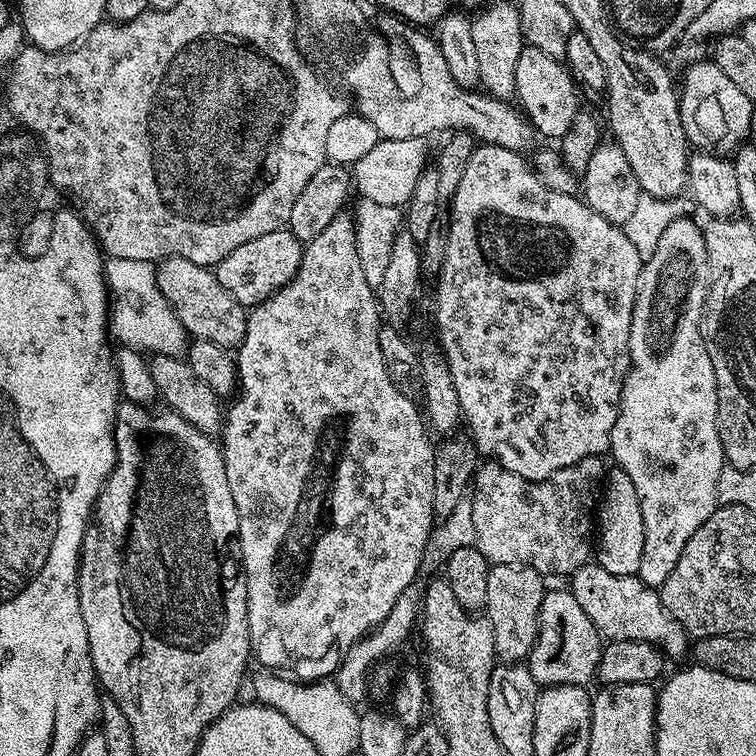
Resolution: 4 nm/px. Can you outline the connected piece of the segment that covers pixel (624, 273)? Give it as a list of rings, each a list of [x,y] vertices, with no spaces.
[[[481,143],[476,146],[473,153],[470,154],[470,160],[466,164],[466,170],[463,171],[462,182],[458,185],[458,190],[451,201],[452,221],[449,224],[449,246],[446,249],[445,261],[442,262],[440,275],[435,278],[436,293],[432,296],[432,320],[436,323],[436,336],[440,339],[439,351],[442,353],[442,359],[448,365],[450,378],[454,380],[454,390],[458,392],[458,406],[462,417],[463,427],[468,427],[467,435],[470,437],[473,447],[481,457],[491,458],[495,463],[500,464],[506,470],[518,474],[527,480],[545,480],[550,478],[558,470],[566,470],[566,466],[574,466],[574,462],[582,462],[582,458],[587,456],[603,457],[609,451],[608,443],[610,434],[614,430],[614,422],[620,413],[620,395],[624,379],[628,373],[630,362],[630,322],[634,318],[634,298],[638,290],[638,278],[642,267],[642,257],[638,250],[630,243],[630,238],[626,238],[623,227],[618,224],[612,224],[602,214],[598,214],[594,209],[588,207],[580,196],[571,196],[570,194],[557,194],[555,190],[550,190],[536,177],[536,173],[529,161],[523,155],[514,150],[506,150],[502,146]]]

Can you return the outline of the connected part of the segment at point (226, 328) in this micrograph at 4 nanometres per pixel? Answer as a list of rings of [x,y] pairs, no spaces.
[[[181,256],[165,257],[156,269],[159,289],[193,339],[214,342],[229,350],[240,346],[246,332],[247,309],[218,282],[213,269]]]

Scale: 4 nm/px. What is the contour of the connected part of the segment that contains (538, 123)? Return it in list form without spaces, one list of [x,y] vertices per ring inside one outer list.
[[[525,46],[518,58],[515,99],[541,137],[561,138],[566,134],[578,111],[576,92],[578,85],[561,61],[542,54],[542,50]]]

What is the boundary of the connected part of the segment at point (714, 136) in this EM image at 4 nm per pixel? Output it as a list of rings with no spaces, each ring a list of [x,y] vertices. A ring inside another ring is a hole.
[[[701,58],[689,63],[684,81],[679,81],[680,117],[682,130],[693,149],[711,152],[714,156],[731,157],[745,143],[752,128],[753,97],[742,94],[738,85],[730,82],[714,62]]]

